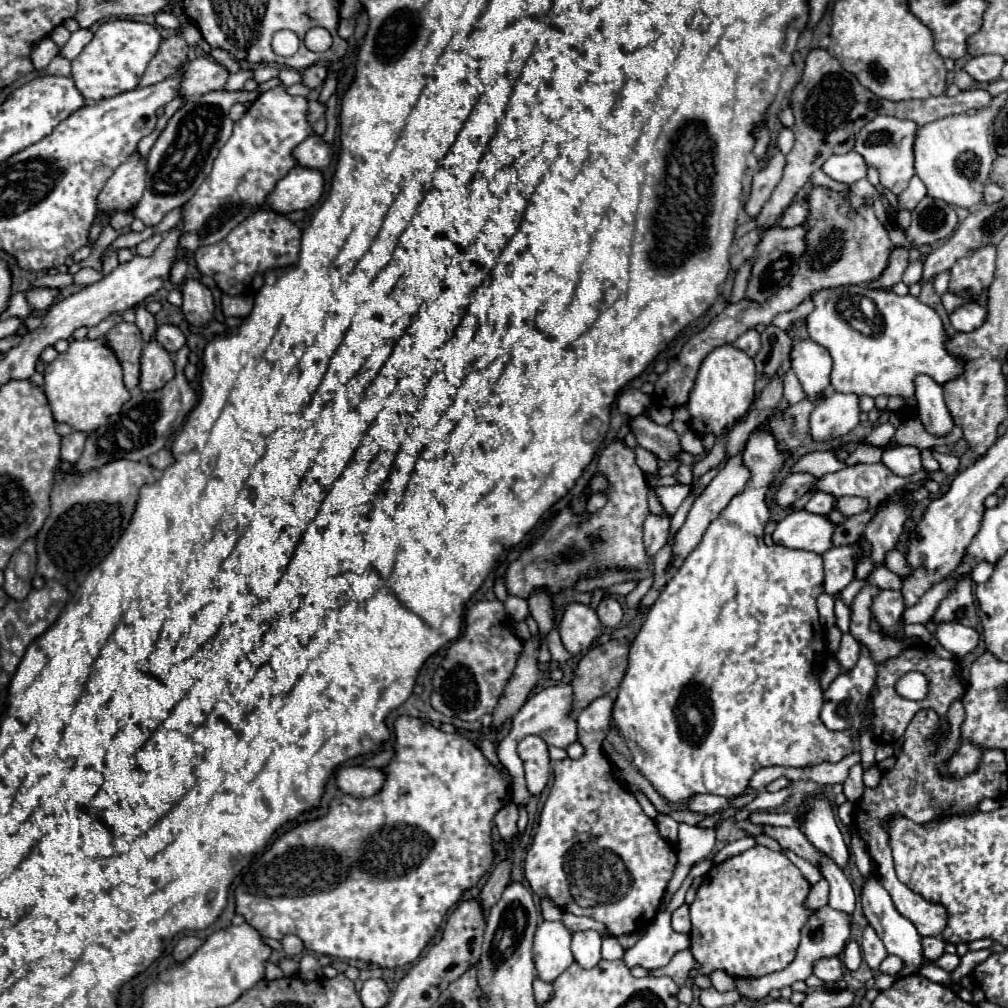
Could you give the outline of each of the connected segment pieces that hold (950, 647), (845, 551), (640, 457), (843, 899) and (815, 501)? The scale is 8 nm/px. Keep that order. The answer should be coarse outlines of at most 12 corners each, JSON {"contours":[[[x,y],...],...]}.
{"contours":[[[958,622],[936,626],[938,642],[954,656],[966,656],[980,634]],[[864,536],[822,554],[826,594],[854,580],[858,560],[870,554]],[[636,446],[636,464],[644,472],[658,472],[656,456]],[[820,854],[820,872],[830,884],[828,906],[854,912],[856,896],[846,874]],[[816,492],[804,510],[826,514],[826,492]]]}

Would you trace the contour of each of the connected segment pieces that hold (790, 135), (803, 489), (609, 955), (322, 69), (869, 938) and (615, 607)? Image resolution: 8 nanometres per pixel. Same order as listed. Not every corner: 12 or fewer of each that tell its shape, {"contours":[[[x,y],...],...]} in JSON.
{"contours":[[[782,128],[776,140],[780,152],[788,154],[794,144],[794,132]],[[810,472],[790,474],[776,492],[780,506],[802,498],[816,476]],[[616,938],[602,940],[602,958],[620,960],[624,948]],[[314,64],[304,70],[304,84],[318,88],[326,80],[326,66]],[[866,926],[862,956],[872,970],[888,956],[872,926]],[[602,598],[596,614],[604,626],[622,620],[622,606],[614,598]]]}

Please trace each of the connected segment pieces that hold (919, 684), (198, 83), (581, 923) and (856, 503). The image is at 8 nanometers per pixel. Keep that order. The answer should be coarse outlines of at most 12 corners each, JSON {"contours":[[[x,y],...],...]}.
{"contours":[[[908,672],[896,692],[910,700],[922,700],[928,692],[920,672]],[[208,56],[186,68],[184,98],[222,90],[230,74]],[[564,914],[562,924],[570,932],[594,928],[606,934],[600,922],[586,916]],[[858,496],[836,498],[836,508],[844,518],[868,510]]]}

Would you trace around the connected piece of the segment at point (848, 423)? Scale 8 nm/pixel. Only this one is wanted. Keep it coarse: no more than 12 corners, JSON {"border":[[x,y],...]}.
{"border":[[830,392],[810,414],[816,442],[858,424],[858,396]]}

